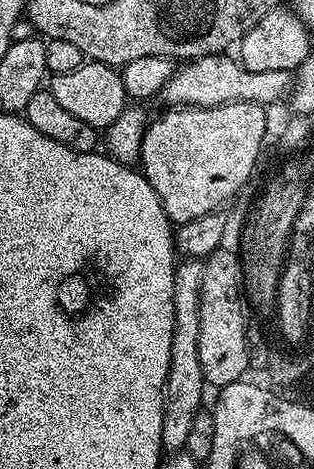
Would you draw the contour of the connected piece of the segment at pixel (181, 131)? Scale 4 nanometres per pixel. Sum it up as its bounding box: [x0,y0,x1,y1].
[139,104,268,225]

